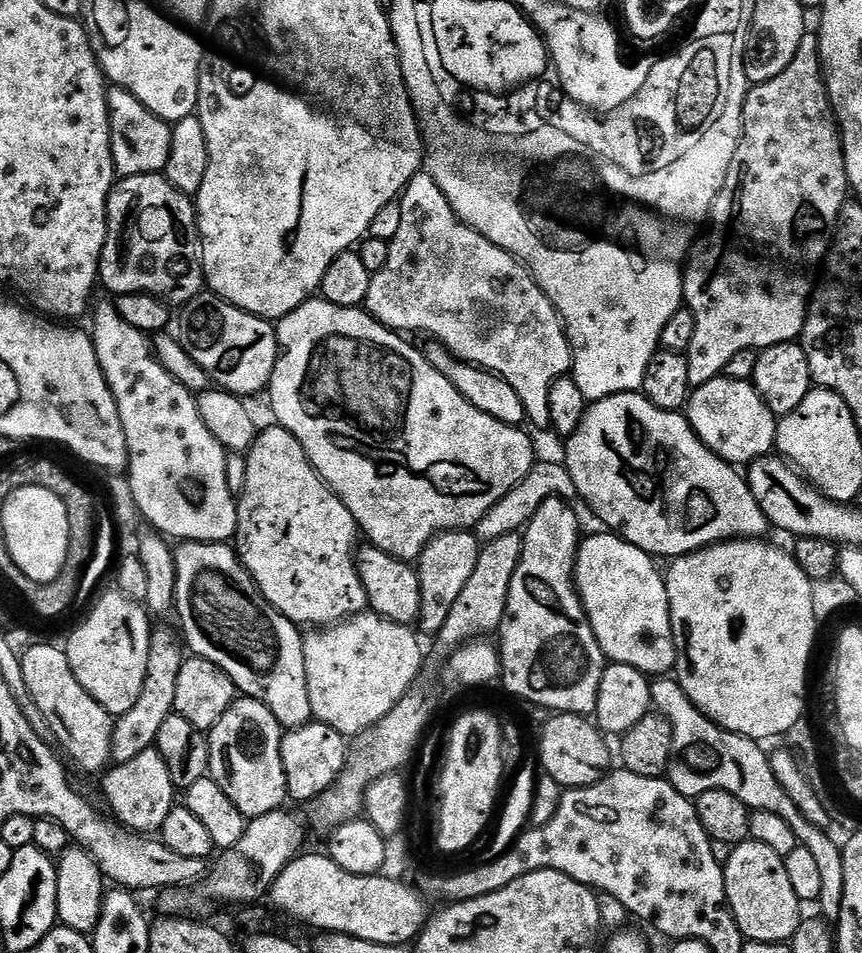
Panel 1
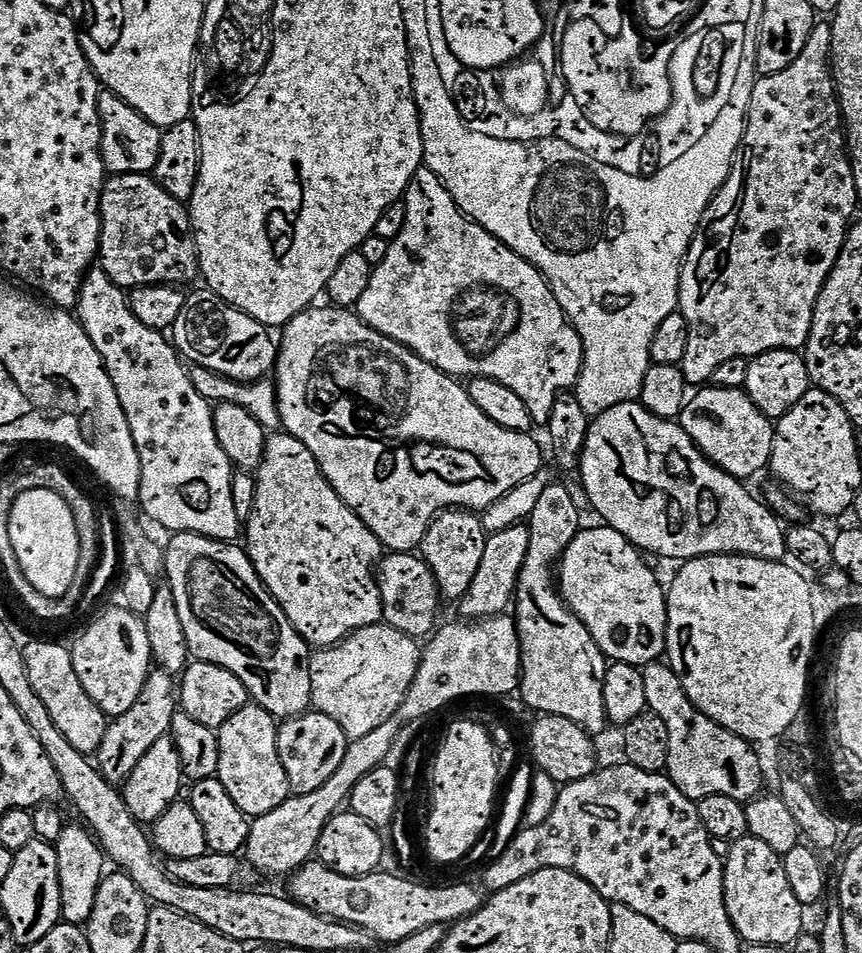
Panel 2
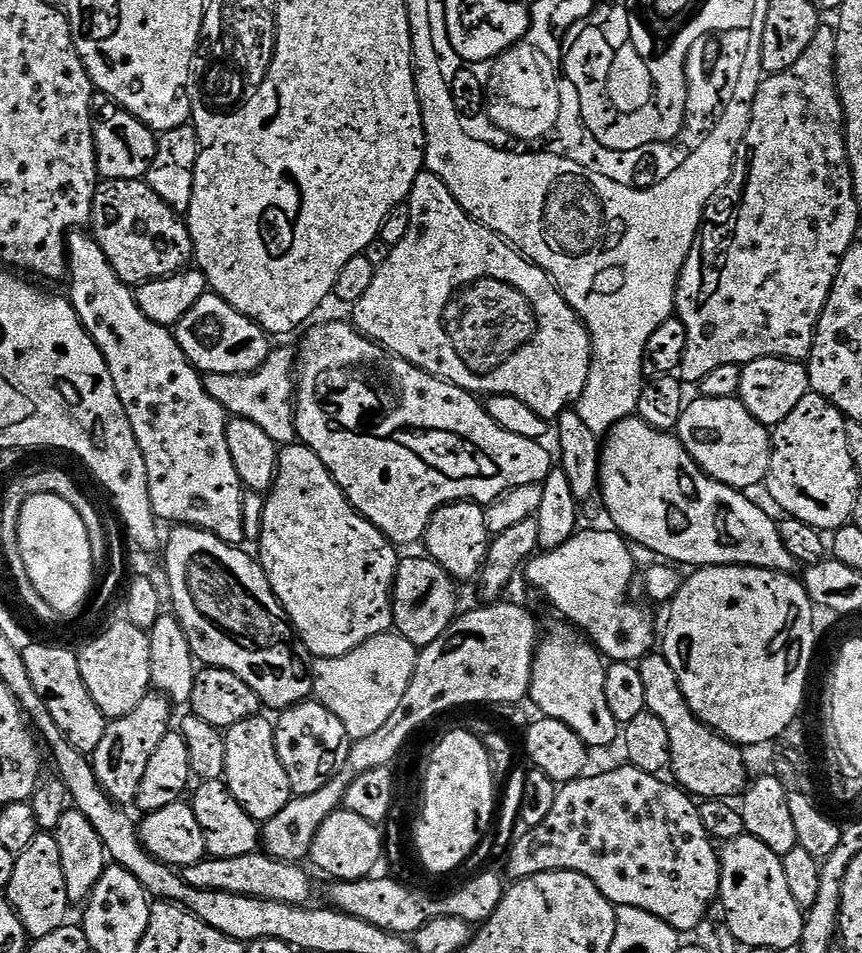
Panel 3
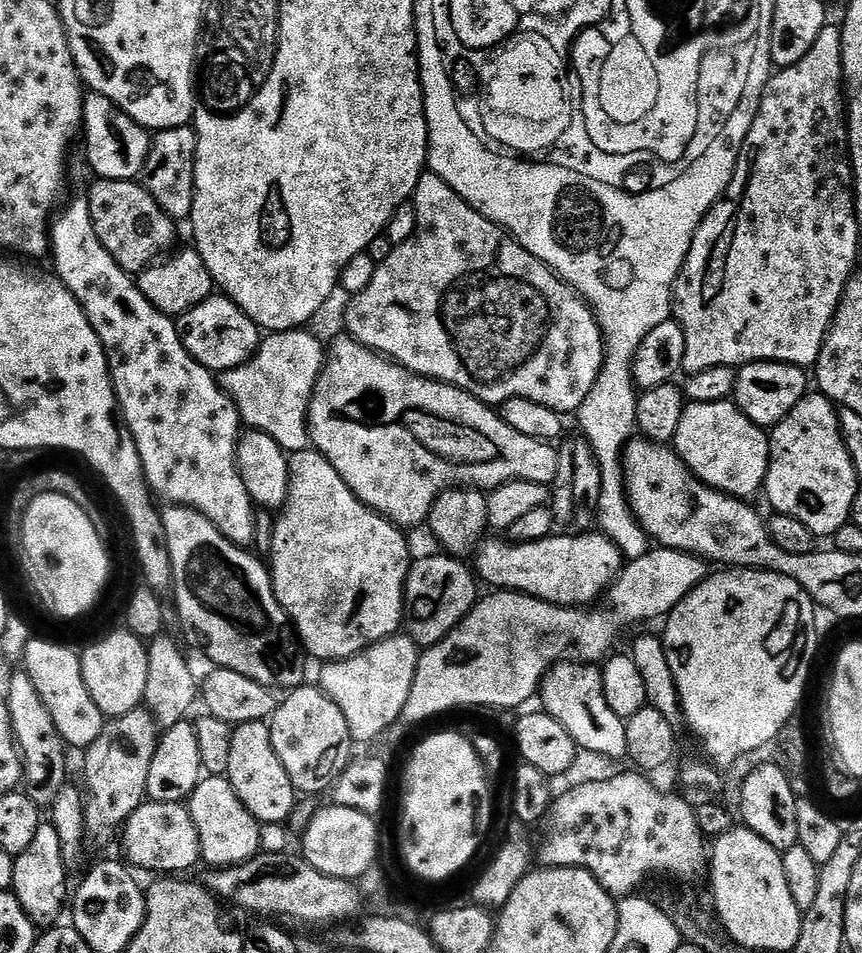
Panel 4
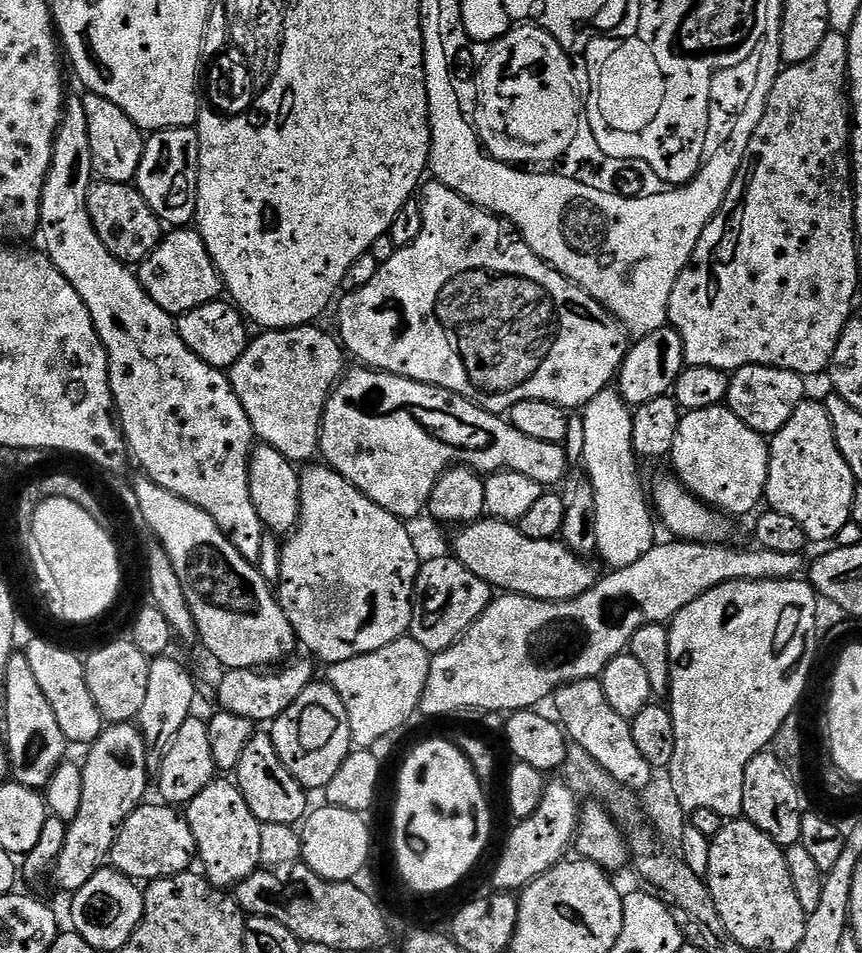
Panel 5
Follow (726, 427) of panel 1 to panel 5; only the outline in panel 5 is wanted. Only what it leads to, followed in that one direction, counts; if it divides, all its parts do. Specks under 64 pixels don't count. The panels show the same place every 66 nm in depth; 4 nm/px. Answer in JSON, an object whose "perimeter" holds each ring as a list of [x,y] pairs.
{"perimeter":[[[726,406],[694,410],[680,417],[670,463],[676,467],[675,475],[689,492],[717,512],[737,518],[747,512],[755,513],[765,499],[769,447],[765,437],[750,430],[750,426]]]}

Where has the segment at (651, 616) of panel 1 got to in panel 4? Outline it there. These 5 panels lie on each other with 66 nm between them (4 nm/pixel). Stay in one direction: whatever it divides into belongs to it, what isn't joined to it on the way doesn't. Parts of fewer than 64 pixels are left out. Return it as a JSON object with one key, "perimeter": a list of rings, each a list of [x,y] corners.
{"perimeter":[[[553,534],[545,540],[512,543],[504,538],[485,538],[474,553],[475,575],[483,583],[485,580],[493,584],[493,589],[523,592],[525,596],[533,596],[535,600],[544,600],[558,608],[595,605],[608,585],[620,575],[622,553],[619,546],[603,534],[576,535],[580,536]]]}

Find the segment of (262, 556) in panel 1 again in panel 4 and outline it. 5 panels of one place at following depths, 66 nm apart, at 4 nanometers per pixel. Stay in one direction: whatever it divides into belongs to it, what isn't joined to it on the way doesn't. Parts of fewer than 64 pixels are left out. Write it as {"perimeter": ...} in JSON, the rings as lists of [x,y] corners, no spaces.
{"perimeter":[[[305,450],[291,453],[288,458],[288,469],[290,470],[288,502],[277,515],[281,516],[277,518],[276,525],[272,528],[272,564],[270,560],[272,589],[276,595],[276,601],[284,607],[284,613],[291,620],[303,651],[309,657],[312,655],[314,659],[320,660],[319,662],[345,660],[366,651],[370,645],[377,644],[379,640],[390,638],[401,631],[404,624],[404,587],[406,586],[408,569],[412,566],[414,553],[408,549],[408,540],[404,537],[407,535],[395,524],[390,523],[385,516],[379,516],[374,509],[367,508],[352,493],[350,486],[346,486],[346,482],[342,482],[342,474],[338,474],[338,470],[334,470],[334,466],[330,466],[330,462],[321,452]]]}

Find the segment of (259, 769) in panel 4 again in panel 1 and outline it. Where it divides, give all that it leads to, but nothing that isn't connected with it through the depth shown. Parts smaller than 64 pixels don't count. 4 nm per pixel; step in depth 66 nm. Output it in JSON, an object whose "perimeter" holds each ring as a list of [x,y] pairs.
{"perimeter":[[[247,698],[236,699],[207,733],[211,778],[222,786],[226,798],[230,798],[246,818],[279,812],[288,800],[286,770],[280,753],[281,735],[278,718],[274,718],[262,702]]]}

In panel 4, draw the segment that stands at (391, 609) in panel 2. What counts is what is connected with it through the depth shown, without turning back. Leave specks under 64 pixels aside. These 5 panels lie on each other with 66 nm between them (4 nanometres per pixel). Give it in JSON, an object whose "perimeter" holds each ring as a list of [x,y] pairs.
{"perimeter":[[[447,554],[424,556],[413,559],[408,569],[404,587],[404,624],[407,635],[421,649],[442,642],[468,616],[468,611],[476,605],[477,577],[463,559]]]}

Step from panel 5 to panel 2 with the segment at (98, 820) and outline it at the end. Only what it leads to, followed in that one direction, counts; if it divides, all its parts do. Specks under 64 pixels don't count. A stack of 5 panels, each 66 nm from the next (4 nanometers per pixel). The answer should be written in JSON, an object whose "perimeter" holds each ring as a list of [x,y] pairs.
{"perimeter":[[[153,667],[142,686],[142,694],[138,694],[138,702],[126,710],[126,714],[115,717],[109,723],[106,734],[102,738],[102,746],[94,754],[95,763],[101,774],[110,783],[122,786],[134,774],[134,766],[146,758],[146,750],[154,746],[154,742],[165,739],[172,731],[174,714],[178,711],[178,680],[173,673],[164,668]]]}

